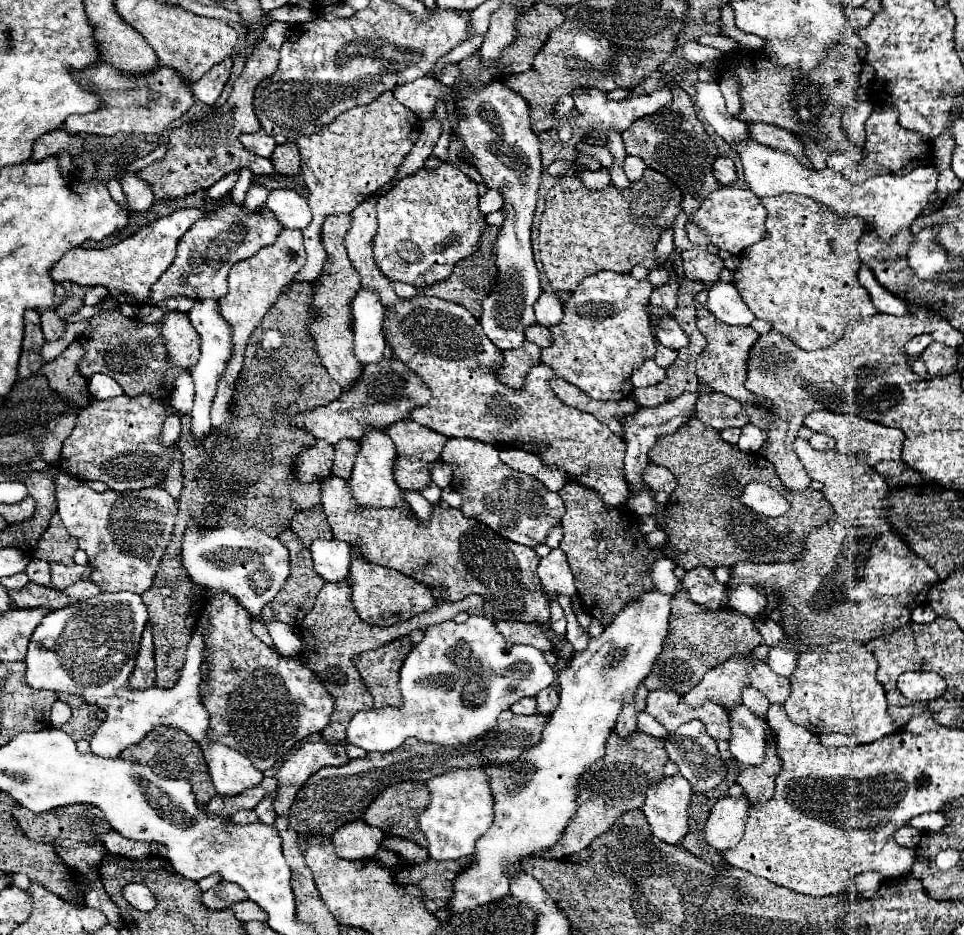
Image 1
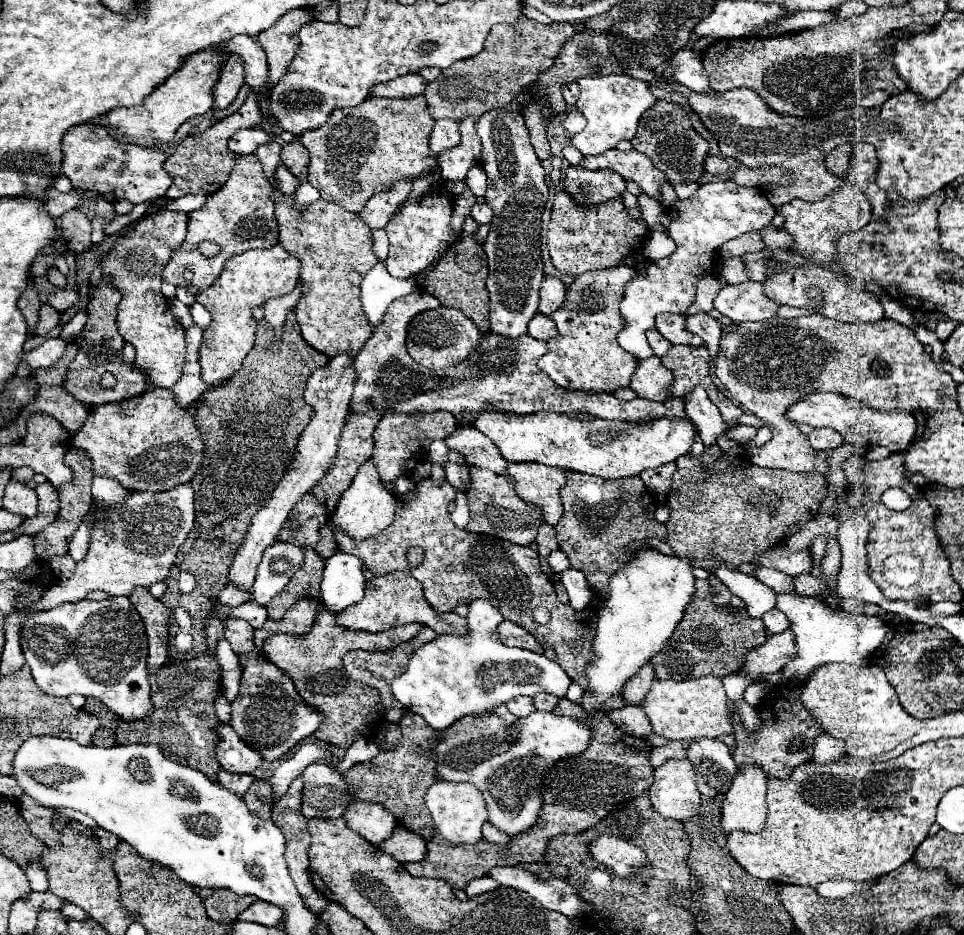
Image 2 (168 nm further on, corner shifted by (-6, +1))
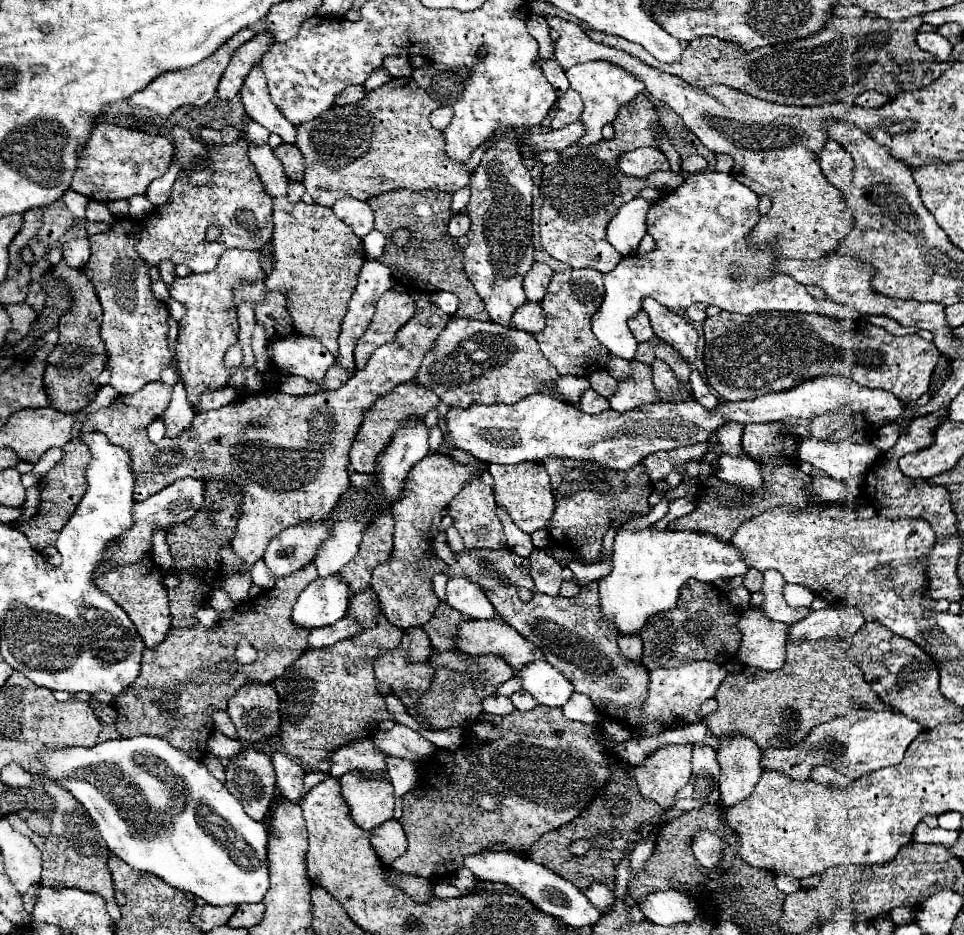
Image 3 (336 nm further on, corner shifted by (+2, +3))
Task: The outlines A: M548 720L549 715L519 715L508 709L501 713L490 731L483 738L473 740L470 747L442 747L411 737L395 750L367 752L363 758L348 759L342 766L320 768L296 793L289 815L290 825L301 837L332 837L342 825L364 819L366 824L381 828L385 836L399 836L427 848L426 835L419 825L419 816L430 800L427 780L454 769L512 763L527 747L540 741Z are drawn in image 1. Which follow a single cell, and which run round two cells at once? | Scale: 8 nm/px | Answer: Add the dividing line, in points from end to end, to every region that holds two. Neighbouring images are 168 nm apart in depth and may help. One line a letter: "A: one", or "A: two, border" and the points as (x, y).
A: two, border (425, 782), (422, 780), (403, 780), (384, 787), (363, 811), (363, 818)

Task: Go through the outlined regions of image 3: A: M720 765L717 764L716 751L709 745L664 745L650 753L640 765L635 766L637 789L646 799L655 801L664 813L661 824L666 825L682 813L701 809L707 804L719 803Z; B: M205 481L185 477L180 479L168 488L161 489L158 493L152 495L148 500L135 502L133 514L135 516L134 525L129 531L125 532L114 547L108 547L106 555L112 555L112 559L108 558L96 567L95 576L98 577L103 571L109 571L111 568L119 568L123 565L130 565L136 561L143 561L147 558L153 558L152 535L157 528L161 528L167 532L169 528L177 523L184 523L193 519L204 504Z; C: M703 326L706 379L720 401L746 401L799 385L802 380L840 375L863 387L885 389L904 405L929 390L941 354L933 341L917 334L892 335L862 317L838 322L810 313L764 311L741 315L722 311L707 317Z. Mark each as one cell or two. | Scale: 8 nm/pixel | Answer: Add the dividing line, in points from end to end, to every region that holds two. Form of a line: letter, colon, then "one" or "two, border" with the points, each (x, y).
A: two, border (695, 744), (690, 758), (691, 769), (688, 783), (675, 794), (673, 803), (664, 810)
B: one
C: one

